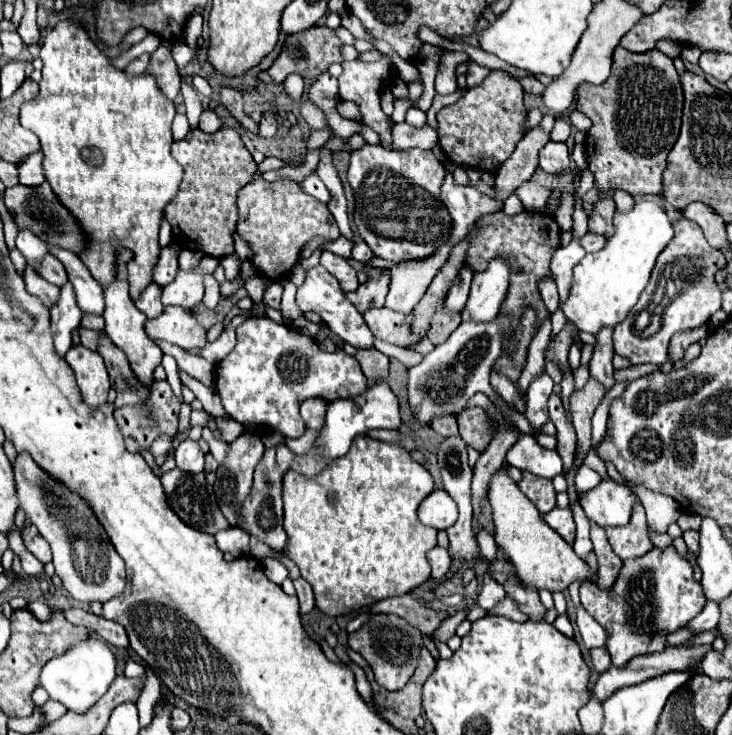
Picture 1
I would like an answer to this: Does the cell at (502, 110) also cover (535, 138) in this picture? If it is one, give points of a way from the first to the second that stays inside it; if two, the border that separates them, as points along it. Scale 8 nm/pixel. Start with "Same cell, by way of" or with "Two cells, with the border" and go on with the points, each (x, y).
Two cells, with the border (495, 176), (498, 174), (500, 167), (516, 150), (516, 145), (527, 133)

